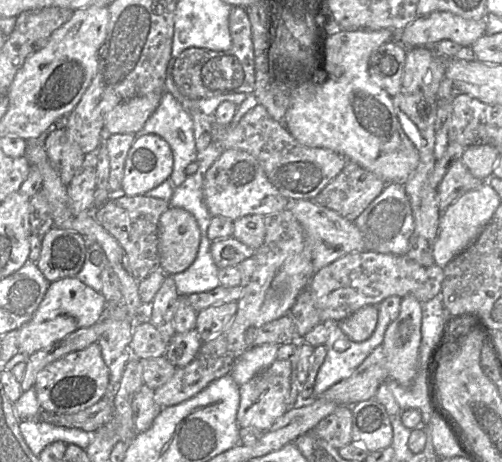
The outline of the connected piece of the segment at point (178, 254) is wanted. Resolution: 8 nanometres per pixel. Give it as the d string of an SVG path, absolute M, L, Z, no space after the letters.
M170 207L158 223L160 266L168 275L185 271L195 260L200 229L194 216L182 208Z

